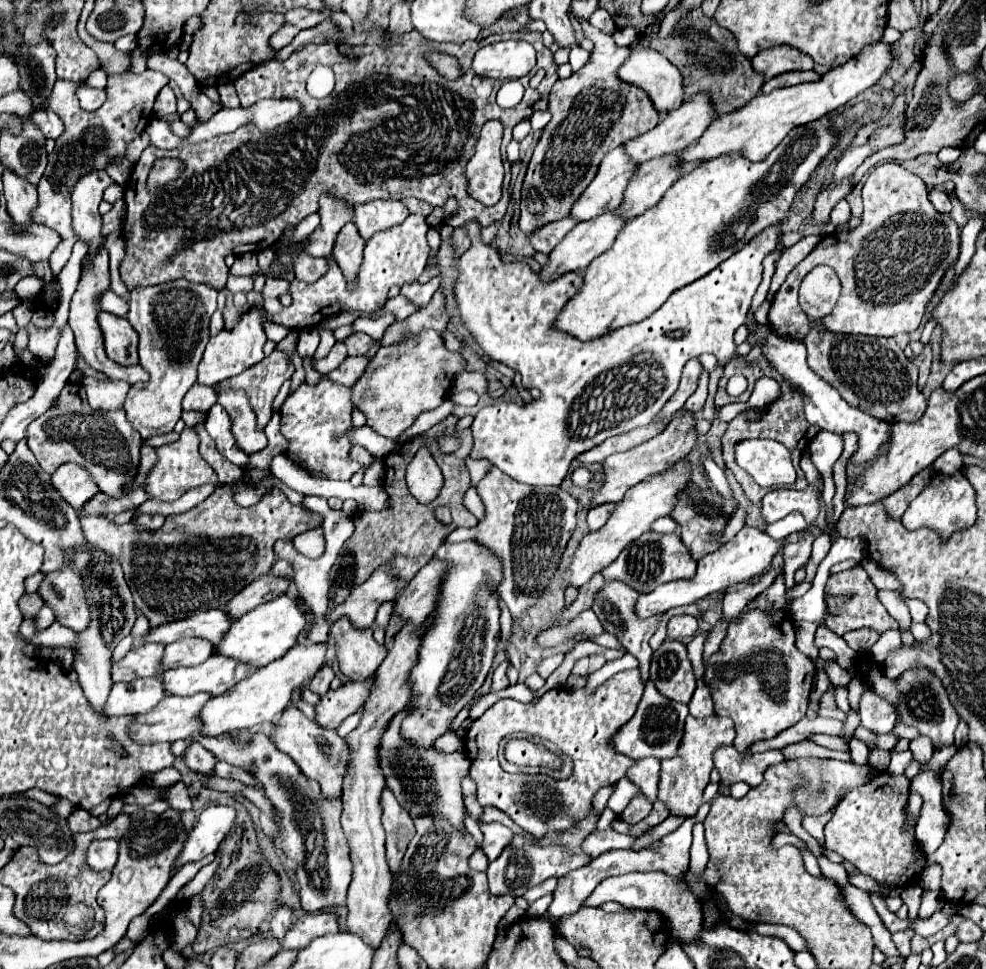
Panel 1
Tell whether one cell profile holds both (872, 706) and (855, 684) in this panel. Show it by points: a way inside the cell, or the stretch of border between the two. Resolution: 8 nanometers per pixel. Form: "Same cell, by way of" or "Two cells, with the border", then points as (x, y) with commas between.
Two cells, with the border (858, 711), (859, 701), (861, 701), (861, 695), (863, 695), (864, 681)

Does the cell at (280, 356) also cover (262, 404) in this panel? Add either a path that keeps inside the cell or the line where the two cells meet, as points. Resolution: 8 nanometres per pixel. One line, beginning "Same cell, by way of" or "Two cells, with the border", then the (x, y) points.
Same cell, by way of (278, 368), (269, 385)

